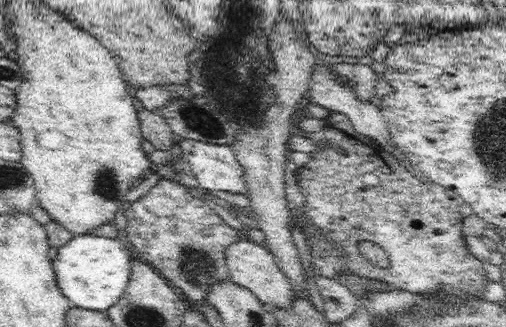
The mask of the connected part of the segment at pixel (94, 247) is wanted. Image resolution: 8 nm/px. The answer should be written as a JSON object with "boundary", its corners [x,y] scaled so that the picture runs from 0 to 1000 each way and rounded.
{"boundary":[[[194,716],[144,719],[142,731],[117,761],[105,807],[119,884],[138,911],[140,927],[146,927],[146,939],[213,951],[237,924],[251,893],[267,789],[265,774],[233,731]]]}

